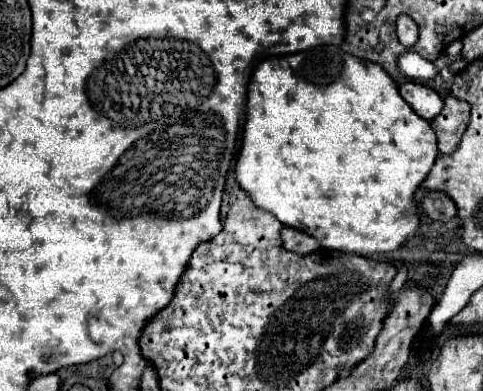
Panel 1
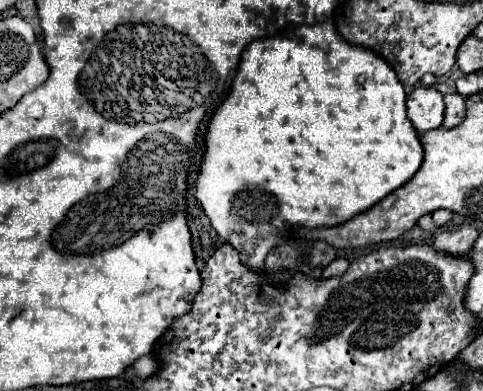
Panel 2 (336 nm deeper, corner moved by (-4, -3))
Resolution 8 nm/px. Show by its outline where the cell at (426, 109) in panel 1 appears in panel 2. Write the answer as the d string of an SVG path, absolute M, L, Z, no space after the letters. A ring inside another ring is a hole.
M418 86L412 90L406 102L406 114L418 134L442 126L444 120L444 100L436 88Z

